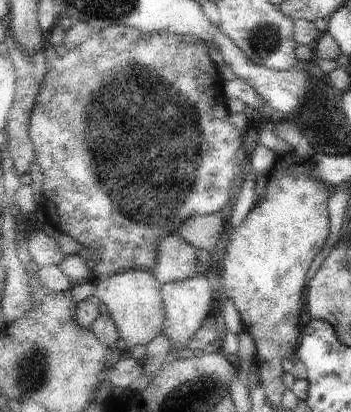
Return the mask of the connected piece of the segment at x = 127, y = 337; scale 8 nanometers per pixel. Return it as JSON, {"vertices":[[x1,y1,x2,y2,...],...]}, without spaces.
{"vertices":[[131,269,113,273,95,280,95,296,105,304,120,332,122,347,132,350,137,345,147,346,164,332,166,308,163,297,163,284,152,272]]}

